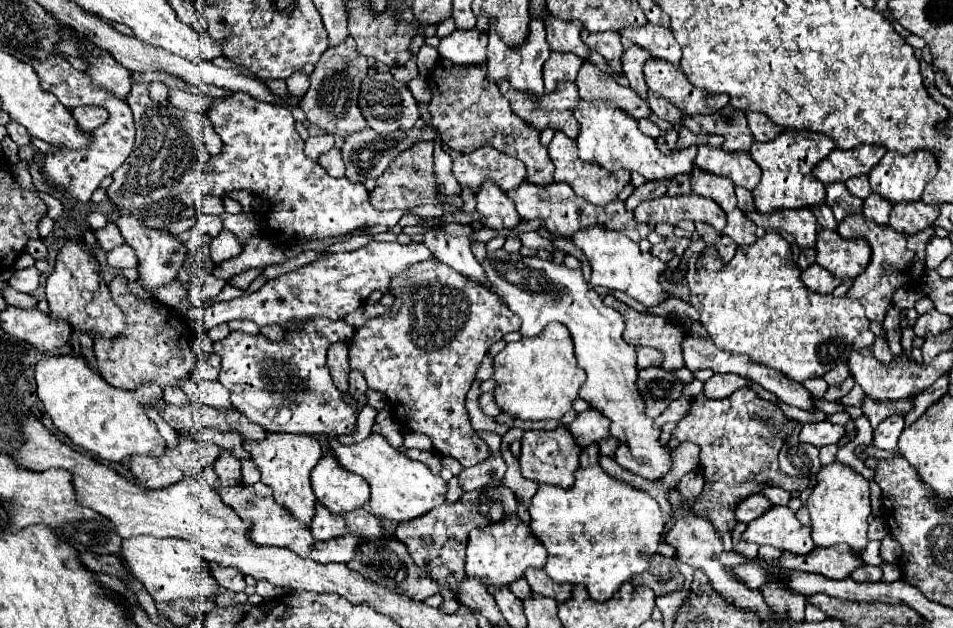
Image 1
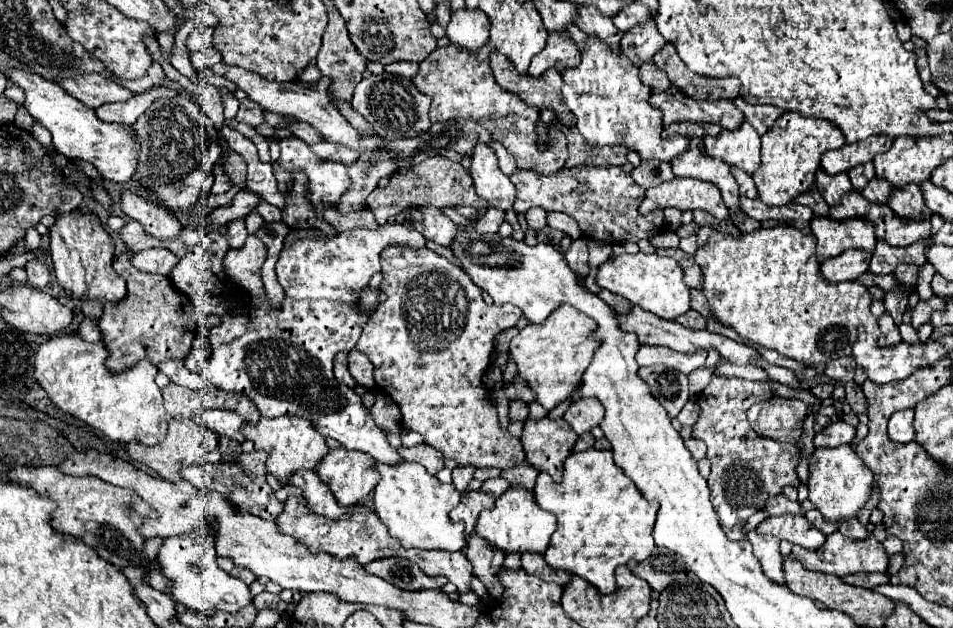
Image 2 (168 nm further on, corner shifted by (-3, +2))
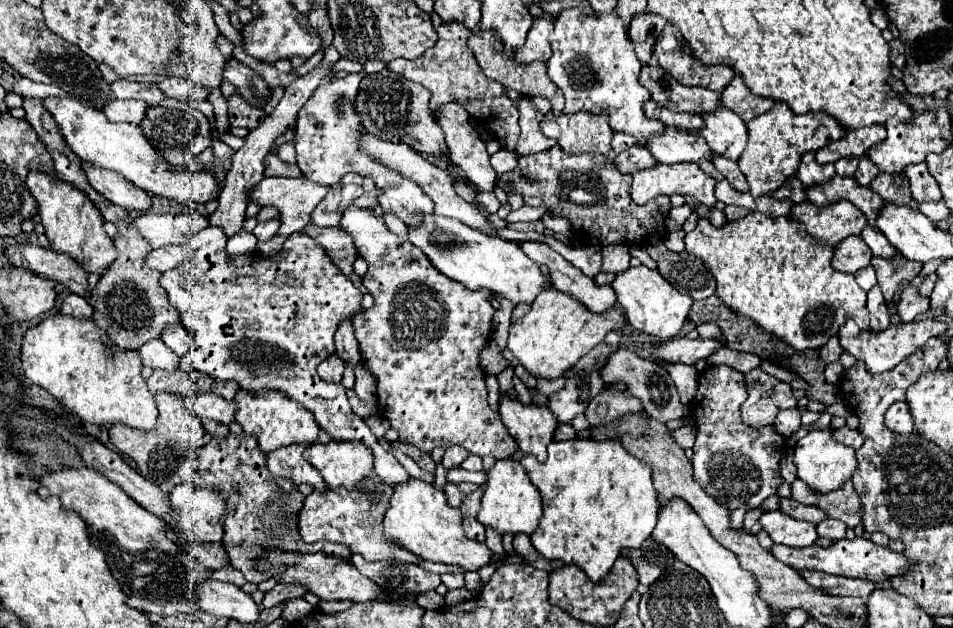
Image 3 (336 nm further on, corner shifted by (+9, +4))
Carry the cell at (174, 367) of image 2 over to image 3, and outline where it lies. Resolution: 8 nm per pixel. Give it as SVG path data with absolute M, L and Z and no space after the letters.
M154 339L154 341L148 341L144 343L140 349L140 357L142 357L142 363L156 369L166 369L166 371L174 371L178 369L178 355L174 355L164 343L162 339Z

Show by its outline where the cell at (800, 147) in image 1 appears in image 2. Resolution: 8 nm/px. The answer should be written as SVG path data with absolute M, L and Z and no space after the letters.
M784 113L774 123L774 127L766 135L762 135L762 163L756 169L756 173L752 175L754 183L758 187L758 199L770 207L772 205L786 205L786 203L792 203L798 195L812 191L814 189L814 175L820 169L820 157L830 149L840 149L844 143L846 143L846 139L834 123L824 121L824 119L814 119L814 117L802 117L800 113Z

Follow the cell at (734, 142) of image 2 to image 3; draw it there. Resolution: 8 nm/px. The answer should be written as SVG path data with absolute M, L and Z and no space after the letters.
M718 107L710 113L704 113L702 119L704 127L700 129L700 135L706 139L708 147L714 153L736 161L748 143L746 123L726 107Z

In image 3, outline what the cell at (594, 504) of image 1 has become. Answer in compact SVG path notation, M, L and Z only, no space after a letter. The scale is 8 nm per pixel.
M552 441L548 445L548 459L544 463L538 463L538 459L530 455L524 455L520 463L528 469L528 475L542 493L544 501L544 515L538 529L530 537L532 545L542 557L574 563L586 571L592 581L600 581L612 569L622 549L638 549L644 539L650 537L658 517L658 499L652 487L650 465L632 457L622 445L618 445L618 441Z

